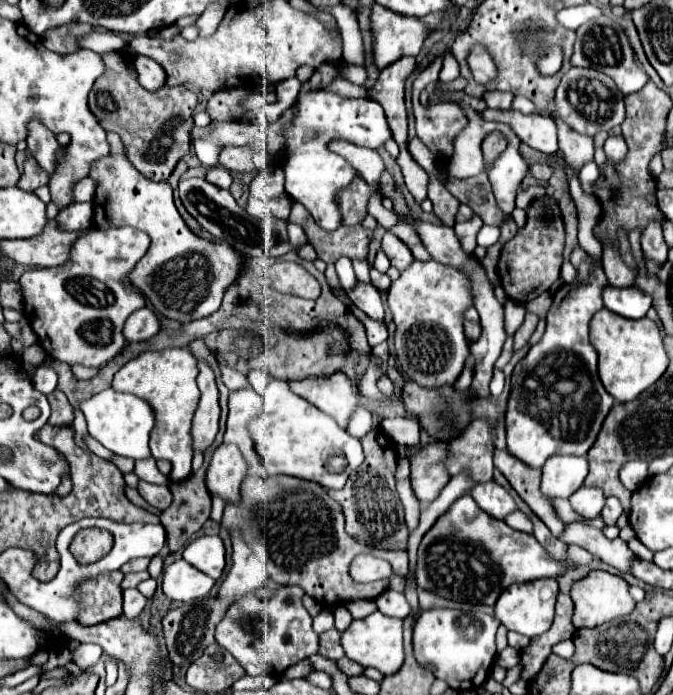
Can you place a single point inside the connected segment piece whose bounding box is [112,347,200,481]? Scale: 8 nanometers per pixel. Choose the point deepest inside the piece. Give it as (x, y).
(166, 380)

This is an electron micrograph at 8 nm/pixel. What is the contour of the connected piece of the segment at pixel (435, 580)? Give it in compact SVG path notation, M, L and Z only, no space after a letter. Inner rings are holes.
M470 493L462 495L424 535L418 547L418 587L460 603L494 605L498 595L512 583L556 577L566 565L556 563L534 535L514 531L504 521L484 513Z

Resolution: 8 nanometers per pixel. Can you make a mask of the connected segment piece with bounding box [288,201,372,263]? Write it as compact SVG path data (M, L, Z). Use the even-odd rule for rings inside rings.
M292 201L292 211L290 211L288 221L304 229L308 243L316 249L318 259L326 263L334 263L342 255L350 259L356 259L356 257L366 259L368 255L368 243L370 243L372 231L364 229L362 225L340 227L336 231L324 231L312 221L306 207L296 201Z

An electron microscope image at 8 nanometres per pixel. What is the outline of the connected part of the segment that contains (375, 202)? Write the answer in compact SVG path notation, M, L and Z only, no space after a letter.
M372 197L368 213L370 213L370 215L378 221L378 225L380 225L380 227L384 227L386 231L388 231L388 229L392 229L392 227L398 223L398 219L396 219L394 211L386 211L386 209L382 207L382 199L380 199L380 197Z

